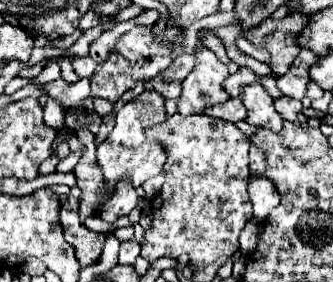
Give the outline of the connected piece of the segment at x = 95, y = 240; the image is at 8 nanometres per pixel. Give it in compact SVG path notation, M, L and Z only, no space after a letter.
M71 188L69 198L63 202L67 206L61 208L61 226L65 232L65 240L75 248L75 256L81 266L91 266L97 256L101 256L105 234L91 232L79 222L77 216L77 202L79 202L79 188Z

